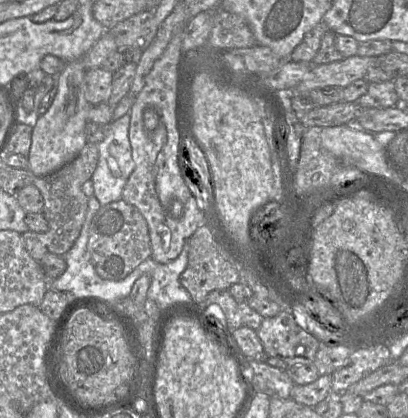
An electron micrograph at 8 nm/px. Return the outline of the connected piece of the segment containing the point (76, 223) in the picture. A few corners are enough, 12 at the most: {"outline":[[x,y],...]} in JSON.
{"outline":[[98,144],[44,177],[44,233],[22,234],[36,261],[64,256],[79,237],[88,208],[82,185],[98,165]]}

